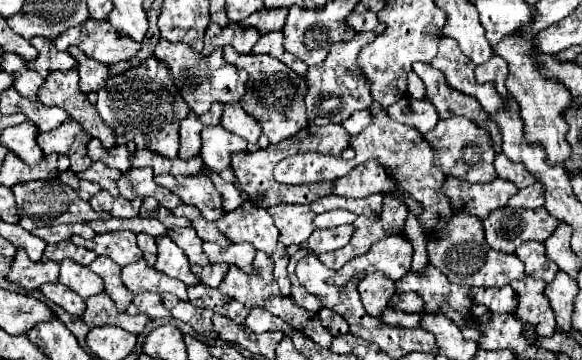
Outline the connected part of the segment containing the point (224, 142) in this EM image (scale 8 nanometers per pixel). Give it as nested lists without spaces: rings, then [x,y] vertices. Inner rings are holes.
[[[221,125],[201,131],[201,157],[209,173],[223,173],[231,169],[231,155],[245,151],[247,141],[235,133],[225,131]]]

